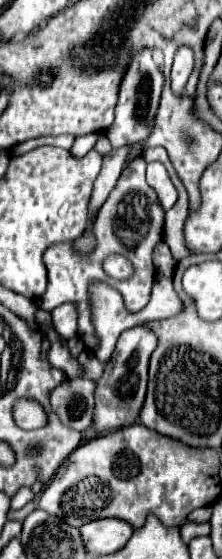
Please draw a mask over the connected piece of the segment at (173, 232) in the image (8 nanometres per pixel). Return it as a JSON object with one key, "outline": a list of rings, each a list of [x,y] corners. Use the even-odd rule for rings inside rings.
{"outline":[[[156,148],[156,152],[158,152],[158,158],[156,158],[156,160],[160,160],[160,162],[166,166],[168,174],[170,174],[170,180],[172,180],[172,184],[174,184],[176,190],[178,190],[178,200],[176,200],[176,204],[166,212],[164,242],[170,246],[172,256],[174,256],[176,260],[184,260],[186,256],[192,254],[190,248],[186,246],[186,240],[184,240],[184,222],[186,222],[186,218],[188,218],[188,194],[186,194],[182,182],[178,180],[176,172],[174,172],[170,160],[168,160],[166,150],[164,150],[164,148]]]}

